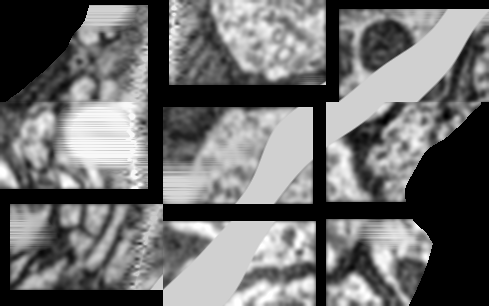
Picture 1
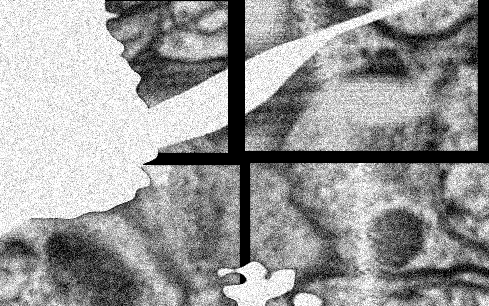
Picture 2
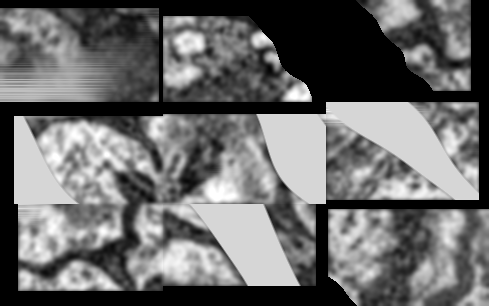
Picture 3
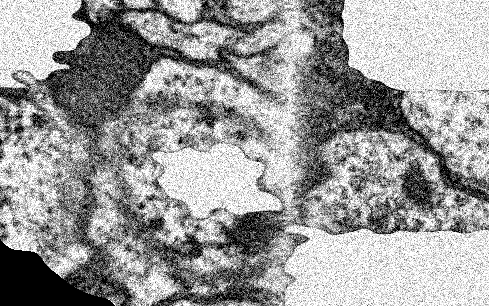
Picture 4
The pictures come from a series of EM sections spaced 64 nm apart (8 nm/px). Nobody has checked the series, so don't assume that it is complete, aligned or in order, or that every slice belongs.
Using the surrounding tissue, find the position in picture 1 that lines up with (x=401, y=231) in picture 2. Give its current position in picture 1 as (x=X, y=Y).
(x=388, y=37)

